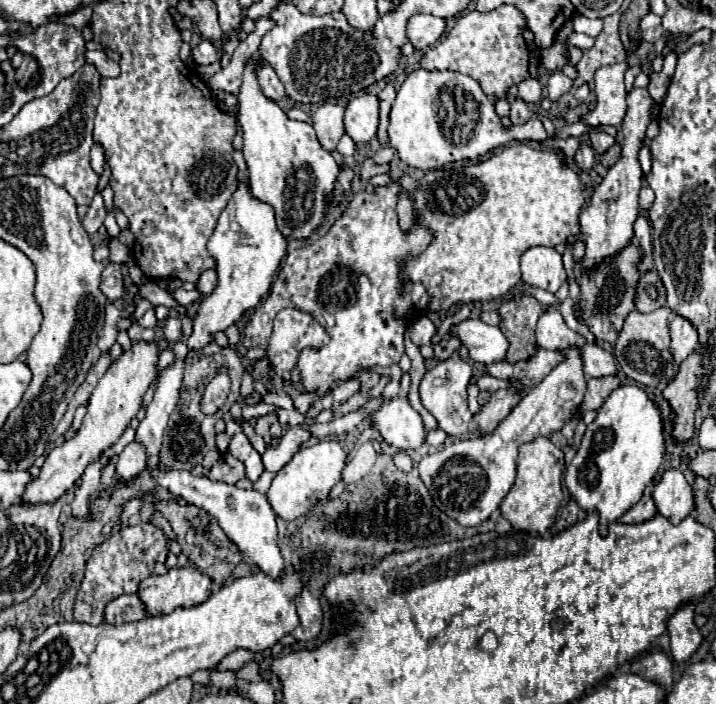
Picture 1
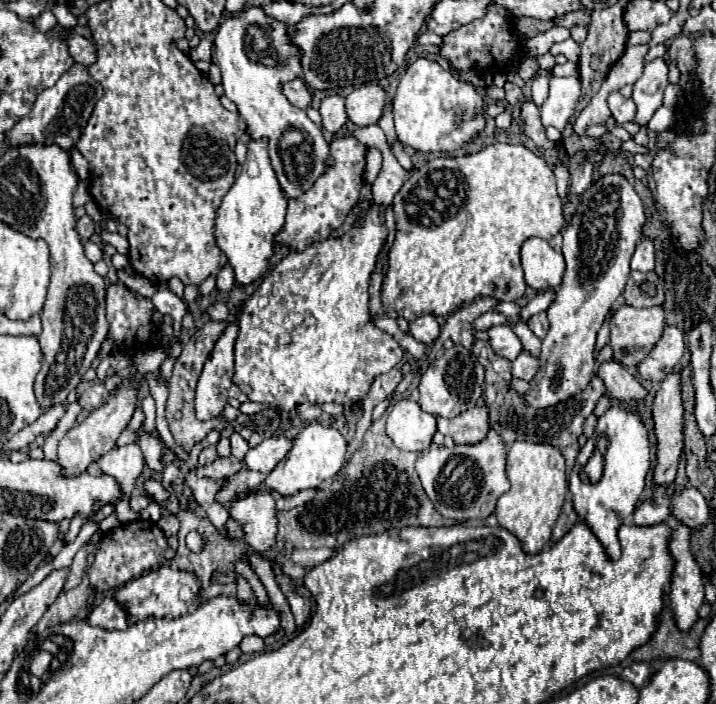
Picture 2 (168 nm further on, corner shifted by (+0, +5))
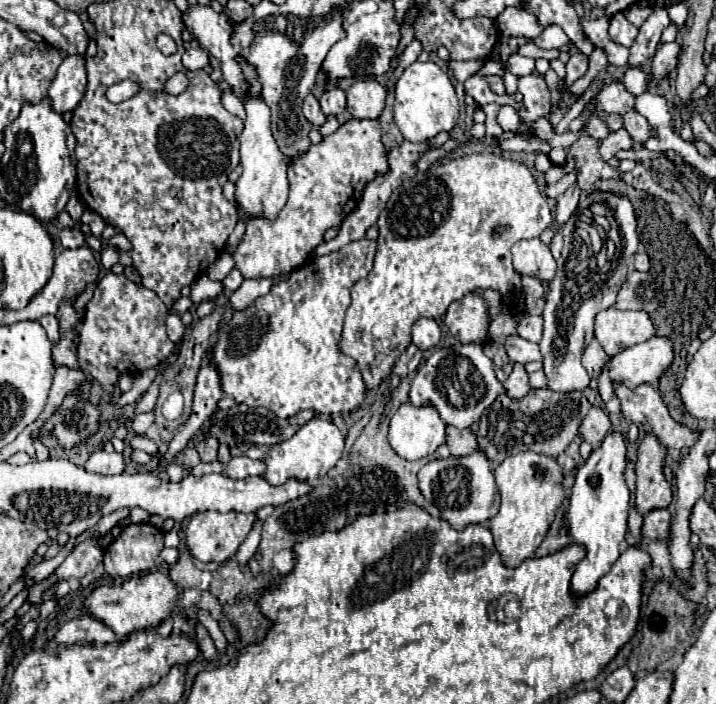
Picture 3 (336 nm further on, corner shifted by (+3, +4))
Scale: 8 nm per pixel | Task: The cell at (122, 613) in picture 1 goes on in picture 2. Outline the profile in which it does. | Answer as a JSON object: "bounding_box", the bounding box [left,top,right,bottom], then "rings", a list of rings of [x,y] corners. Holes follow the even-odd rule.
{"bounding_box":[86,594,130,630],"rings":[[[110,594],[92,610],[92,614],[86,620],[88,620],[88,624],[100,626],[106,630],[122,630],[130,622],[126,608]]]}

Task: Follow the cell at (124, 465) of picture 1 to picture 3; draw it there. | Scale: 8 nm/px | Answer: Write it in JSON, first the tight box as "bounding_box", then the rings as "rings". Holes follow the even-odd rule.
{"bounding_box":[85,451,125,475],"rings":[[[95,451],[85,461],[85,471],[97,473],[97,475],[119,475],[125,471],[123,455],[115,451]]]}

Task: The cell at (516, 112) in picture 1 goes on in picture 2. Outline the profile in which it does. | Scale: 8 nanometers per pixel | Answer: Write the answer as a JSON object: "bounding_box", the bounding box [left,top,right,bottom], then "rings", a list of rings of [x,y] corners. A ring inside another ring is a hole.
{"bounding_box":[504,82,524,106],"rings":[[[506,82],[504,90],[506,90],[506,102],[508,102],[510,106],[520,106],[520,104],[522,104],[522,100],[524,100],[524,94],[522,94],[522,90],[520,90],[516,84],[512,84],[512,82]]]}

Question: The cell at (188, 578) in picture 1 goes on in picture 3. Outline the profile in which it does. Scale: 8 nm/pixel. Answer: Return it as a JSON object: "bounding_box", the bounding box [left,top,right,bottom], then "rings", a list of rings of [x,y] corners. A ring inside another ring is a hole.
{"bounding_box":[83,571,177,639],"rings":[[[151,571],[147,575],[129,579],[119,585],[101,585],[93,589],[83,601],[83,607],[89,615],[93,615],[93,619],[101,619],[101,623],[105,623],[119,639],[123,639],[135,631],[143,631],[149,627],[155,629],[161,621],[165,621],[171,615],[175,601],[177,587],[169,579],[169,575],[163,571]]]}

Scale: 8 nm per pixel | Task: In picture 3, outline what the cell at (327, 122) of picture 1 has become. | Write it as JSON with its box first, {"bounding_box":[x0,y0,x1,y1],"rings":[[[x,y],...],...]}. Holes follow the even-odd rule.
{"bounding_box":[319,87,345,115],"rings":[[[333,87],[321,95],[319,103],[325,115],[339,115],[345,109],[345,93],[339,87]]]}

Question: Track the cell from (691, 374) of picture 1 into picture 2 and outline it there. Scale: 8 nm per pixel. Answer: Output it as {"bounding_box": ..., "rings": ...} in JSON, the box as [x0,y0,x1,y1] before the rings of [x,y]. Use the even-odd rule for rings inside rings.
{"bounding_box":[652,368,684,484],"rings":[[[676,368],[674,372],[670,372],[660,390],[656,392],[654,398],[654,408],[652,408],[652,416],[654,416],[654,432],[658,438],[658,464],[654,468],[654,482],[656,484],[670,484],[676,476],[676,468],[678,468],[678,460],[684,448],[684,406],[682,406],[682,398],[680,398],[680,374],[682,370]]]}

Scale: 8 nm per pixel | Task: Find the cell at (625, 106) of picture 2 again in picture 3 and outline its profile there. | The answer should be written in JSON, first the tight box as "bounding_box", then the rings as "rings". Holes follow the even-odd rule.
{"bounding_box":[623,109,651,145],"rings":[[[631,109],[623,115],[623,127],[629,131],[629,135],[635,139],[635,143],[643,145],[647,139],[651,139],[651,127],[649,127],[647,119],[643,115],[639,115],[635,109]]]}

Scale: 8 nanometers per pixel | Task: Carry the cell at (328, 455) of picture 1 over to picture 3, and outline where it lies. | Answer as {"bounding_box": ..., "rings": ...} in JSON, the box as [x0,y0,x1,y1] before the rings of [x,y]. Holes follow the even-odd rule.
{"bounding_box":[263,417,345,485],"rings":[[[313,417],[291,439],[271,447],[267,457],[267,471],[263,477],[271,485],[283,485],[291,477],[299,481],[315,481],[319,477],[325,477],[327,471],[339,461],[343,453],[343,443],[345,443],[345,437],[341,435],[341,431],[335,427],[333,421]]]}

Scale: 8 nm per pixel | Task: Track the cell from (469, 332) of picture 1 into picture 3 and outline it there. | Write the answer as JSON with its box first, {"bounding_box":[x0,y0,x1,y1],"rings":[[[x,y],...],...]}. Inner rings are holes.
{"bounding_box":[505,337,543,363],"rings":[[[509,337],[505,343],[505,349],[515,363],[529,363],[529,361],[543,361],[543,355],[539,351],[537,343],[531,343],[521,337]]]}

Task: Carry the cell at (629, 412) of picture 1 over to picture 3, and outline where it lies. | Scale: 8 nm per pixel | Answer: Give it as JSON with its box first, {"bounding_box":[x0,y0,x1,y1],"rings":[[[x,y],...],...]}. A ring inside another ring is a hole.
{"bounding_box":[567,433,629,597],"rings":[[[609,433],[599,449],[591,453],[585,465],[577,471],[575,485],[571,489],[571,503],[567,511],[569,519],[569,535],[581,545],[587,555],[575,567],[571,577],[571,593],[573,597],[583,597],[595,591],[597,581],[609,573],[611,565],[619,559],[619,543],[625,541],[627,533],[627,513],[629,513],[629,489],[623,481],[627,459],[625,437],[621,433]]]}

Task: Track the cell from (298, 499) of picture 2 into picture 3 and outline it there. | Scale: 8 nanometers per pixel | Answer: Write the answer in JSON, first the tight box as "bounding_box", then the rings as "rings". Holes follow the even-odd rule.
{"bounding_box":[187,511,257,563],"rings":[[[205,511],[205,513],[197,513],[191,517],[189,527],[187,527],[187,547],[191,551],[193,557],[197,557],[203,563],[225,563],[227,559],[231,559],[239,545],[243,543],[243,539],[249,535],[253,521],[257,519],[255,513],[239,513],[239,511],[227,511],[227,513],[217,513],[217,511]]]}

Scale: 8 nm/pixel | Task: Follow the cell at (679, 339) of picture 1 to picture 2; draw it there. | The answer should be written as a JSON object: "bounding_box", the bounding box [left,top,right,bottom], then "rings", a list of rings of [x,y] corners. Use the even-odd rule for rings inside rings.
{"bounding_box":[638,326,686,382],"rings":[[[666,326],[656,348],[638,366],[640,376],[646,380],[652,380],[652,382],[662,382],[674,370],[674,366],[680,362],[684,350],[686,350],[684,332],[676,326]]]}

